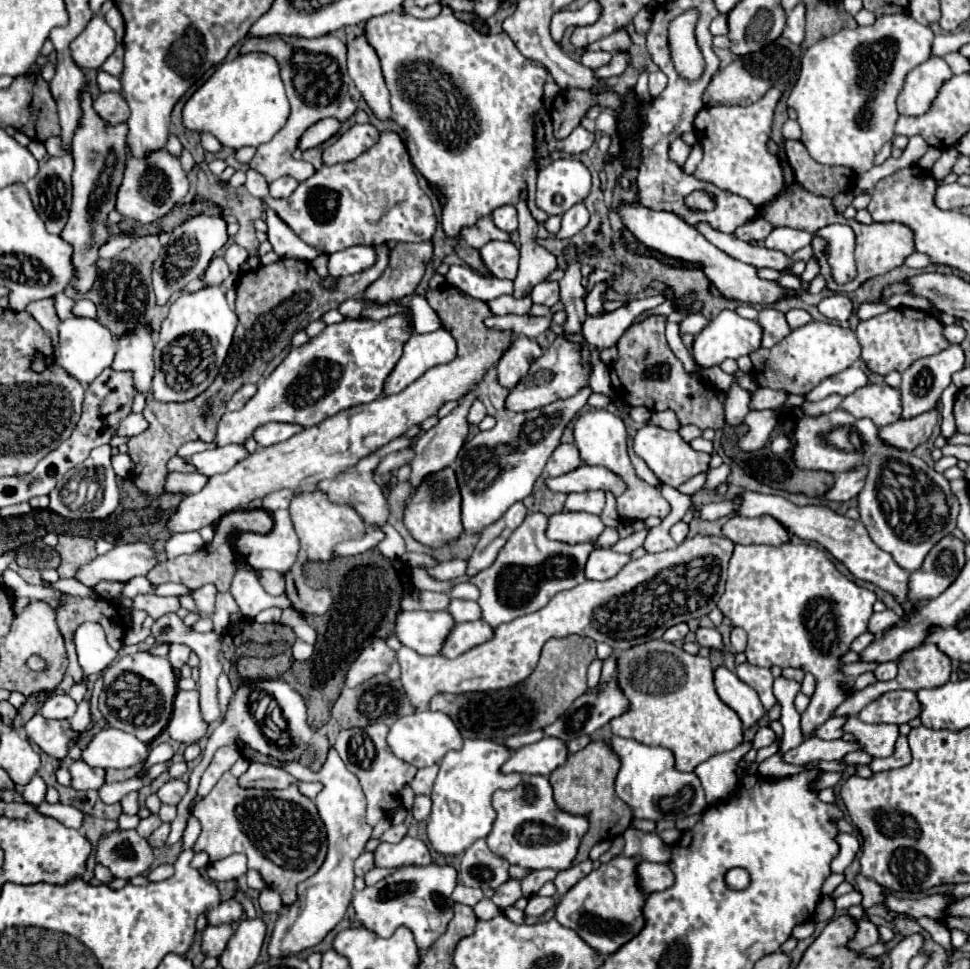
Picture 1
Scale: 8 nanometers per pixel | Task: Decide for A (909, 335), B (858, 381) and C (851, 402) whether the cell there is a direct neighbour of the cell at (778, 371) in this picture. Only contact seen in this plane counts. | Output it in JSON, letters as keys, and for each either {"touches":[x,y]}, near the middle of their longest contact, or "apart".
{"A":{"touches":[859,344]},"B":{"touches":[831,375]},"C":"apart"}

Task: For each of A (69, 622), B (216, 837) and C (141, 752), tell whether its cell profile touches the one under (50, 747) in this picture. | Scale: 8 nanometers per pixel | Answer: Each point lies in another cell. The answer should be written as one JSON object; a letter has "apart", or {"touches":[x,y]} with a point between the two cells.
{"A":"apart","B":"apart","C":{"touches":[83,748]}}

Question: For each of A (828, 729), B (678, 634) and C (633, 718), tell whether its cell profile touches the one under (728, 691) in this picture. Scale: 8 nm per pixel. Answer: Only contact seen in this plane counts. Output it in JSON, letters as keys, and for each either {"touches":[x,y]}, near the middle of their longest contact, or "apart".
{"A":"apart","B":"apart","C":{"touches":[726,703]}}

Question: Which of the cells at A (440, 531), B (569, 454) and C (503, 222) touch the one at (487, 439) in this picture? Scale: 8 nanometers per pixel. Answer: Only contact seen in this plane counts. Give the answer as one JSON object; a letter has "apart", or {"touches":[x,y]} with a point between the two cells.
{"A":{"touches":[460,497]},"B":{"touches":[550,457]},"C":"apart"}

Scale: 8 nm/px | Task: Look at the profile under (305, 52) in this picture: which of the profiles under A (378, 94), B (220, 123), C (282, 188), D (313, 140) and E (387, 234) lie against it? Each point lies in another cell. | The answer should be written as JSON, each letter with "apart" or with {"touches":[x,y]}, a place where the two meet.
{"A":{"touches":[349,75]},"B":{"touches":[284,90]},"C":{"touches":[285,175]},"D":{"touches":[314,123]},"E":{"touches":[260,173]}}

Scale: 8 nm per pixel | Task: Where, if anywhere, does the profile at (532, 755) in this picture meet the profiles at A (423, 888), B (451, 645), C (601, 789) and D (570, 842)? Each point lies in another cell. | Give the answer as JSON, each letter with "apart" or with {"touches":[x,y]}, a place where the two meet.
{"A":"apart","B":"apart","C":{"touches":[559,766]},"D":{"touches":[535,774]}}

